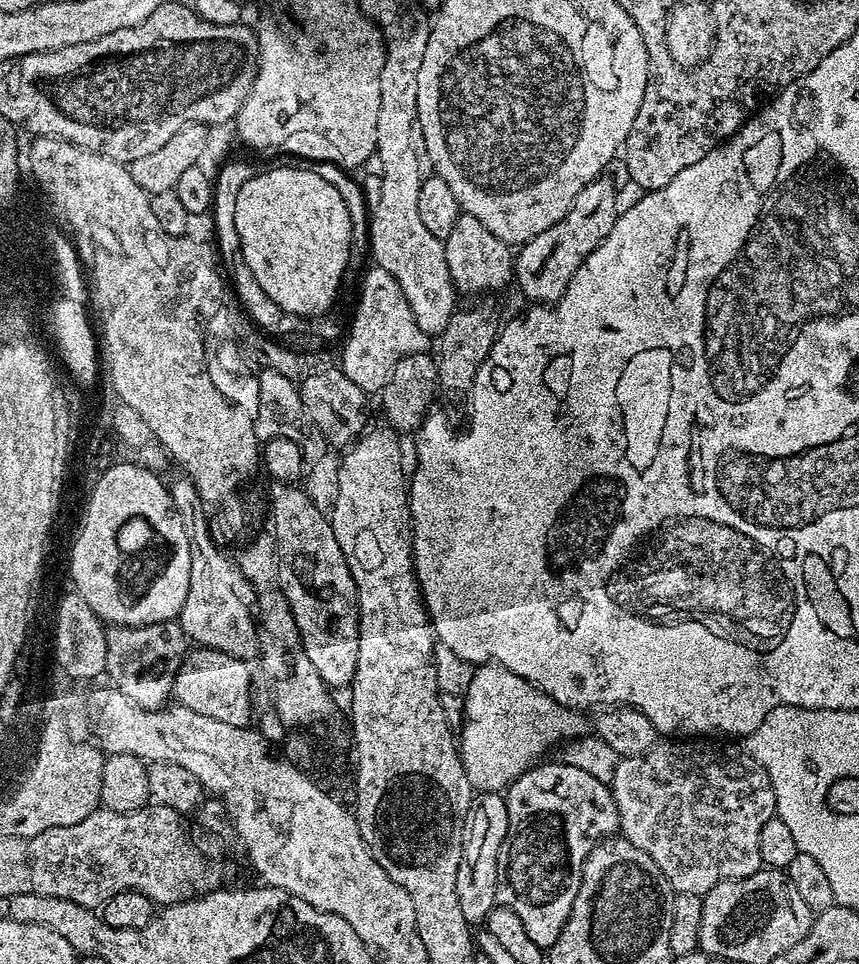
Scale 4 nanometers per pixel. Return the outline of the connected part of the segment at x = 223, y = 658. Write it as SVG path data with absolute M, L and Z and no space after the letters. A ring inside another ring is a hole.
M193 647L175 672L174 696L179 707L194 710L194 714L206 714L206 718L218 718L226 726L246 728L252 721L252 672L245 661L213 648Z

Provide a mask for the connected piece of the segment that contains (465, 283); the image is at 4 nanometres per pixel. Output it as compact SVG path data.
M460 215L458 222L454 222L454 230L450 230L443 244L449 278L455 284L457 293L469 292L472 298L476 298L506 287L513 279L513 249L506 242L502 242L502 238L494 238L494 234L490 234L490 230L486 230L486 226L478 222L478 218Z

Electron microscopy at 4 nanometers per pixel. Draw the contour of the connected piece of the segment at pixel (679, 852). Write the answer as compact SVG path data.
M696 738L691 742L657 742L638 757L617 763L610 783L614 806L618 806L619 835L638 850L650 854L668 880L673 893L685 892L703 897L724 880L741 880L760 871L758 838L762 826L776 816L774 786L758 762L736 742L713 742Z

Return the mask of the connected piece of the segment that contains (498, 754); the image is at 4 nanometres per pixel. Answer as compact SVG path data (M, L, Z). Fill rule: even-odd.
M486 663L481 664L473 671L472 677L470 678L470 690L465 694L463 699L463 711L462 711L462 722L464 725L458 728L458 747L460 749L460 757L464 763L464 769L466 770L466 778L471 782L473 789L477 793L482 792L498 792L503 793L507 789L508 785L513 780L517 780L520 775L527 772L529 768L533 767L537 762L543 761L544 756L552 747L555 749L557 746L564 744L567 741L578 739L581 736L587 736L590 732L590 720L586 718L584 714L581 714L575 708L567 708L562 706L558 702L554 702L554 698L550 698L540 688L535 688L530 682L526 682L518 674L514 674L510 670L506 670L501 664Z

